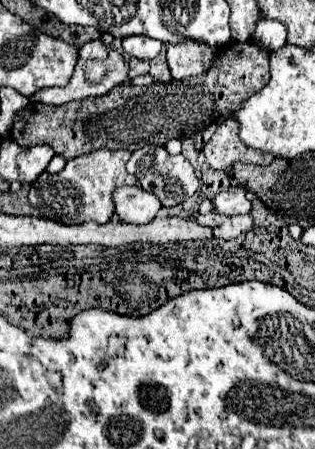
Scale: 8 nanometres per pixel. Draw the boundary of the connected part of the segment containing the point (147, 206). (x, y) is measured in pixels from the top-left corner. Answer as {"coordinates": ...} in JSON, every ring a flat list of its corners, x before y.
{"coordinates":[[119,187,113,193,115,199,115,213,125,223,143,225,155,219,161,209,161,201,153,195,143,191,141,187]]}

